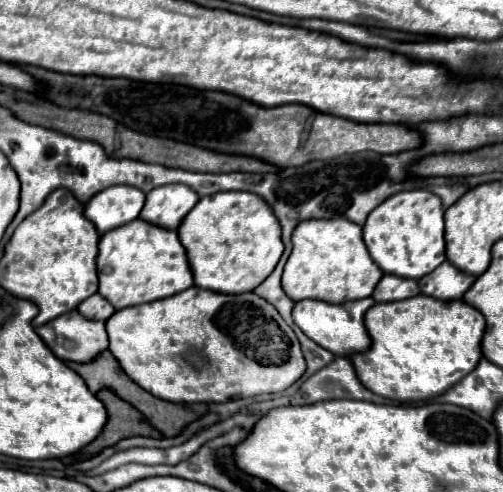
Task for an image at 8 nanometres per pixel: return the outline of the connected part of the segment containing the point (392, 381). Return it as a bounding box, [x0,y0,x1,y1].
[349,295,485,403]

